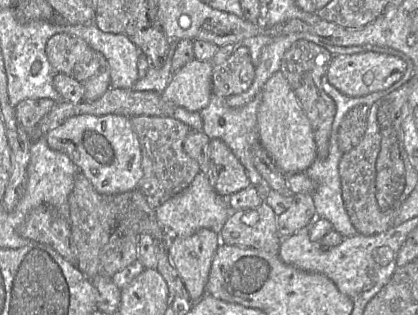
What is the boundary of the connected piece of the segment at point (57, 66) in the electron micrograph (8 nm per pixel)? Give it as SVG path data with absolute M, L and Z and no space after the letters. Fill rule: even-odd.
M55 34L47 41L45 52L56 73L66 74L82 83L101 70L98 52L79 37Z

